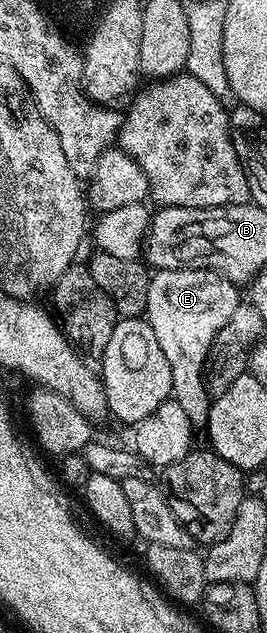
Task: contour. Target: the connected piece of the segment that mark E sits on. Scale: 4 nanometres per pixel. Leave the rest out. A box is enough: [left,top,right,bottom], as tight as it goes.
[144,269,243,428]

